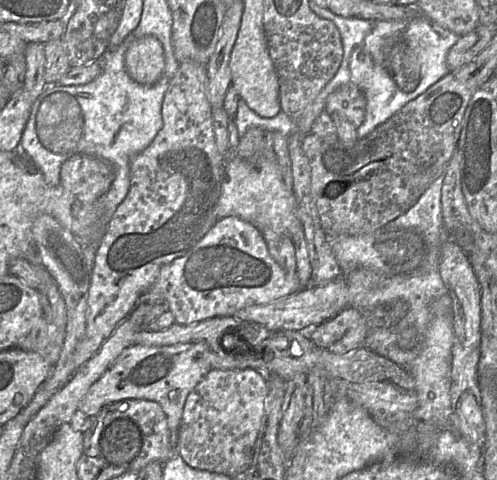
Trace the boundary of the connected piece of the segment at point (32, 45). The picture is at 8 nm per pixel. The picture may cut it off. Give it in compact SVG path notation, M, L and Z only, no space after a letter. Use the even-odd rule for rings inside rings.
M28 42L25 49L26 76L24 89L32 103L46 87L44 45L39 42Z

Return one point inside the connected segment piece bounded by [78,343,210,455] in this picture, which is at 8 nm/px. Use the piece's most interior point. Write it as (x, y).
(167, 374)

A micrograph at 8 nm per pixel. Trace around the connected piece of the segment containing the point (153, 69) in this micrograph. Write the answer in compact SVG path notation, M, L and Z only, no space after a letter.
M154 36L131 39L125 53L128 75L142 85L153 85L163 75L165 54L161 42Z

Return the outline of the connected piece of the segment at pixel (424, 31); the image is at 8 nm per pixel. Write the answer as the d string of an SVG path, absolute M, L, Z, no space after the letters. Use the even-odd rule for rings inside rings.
M313 1L310 2L310 7L317 16L331 20L337 26L343 45L341 65L333 79L325 86L327 97L339 87L347 84L357 86L366 97L365 118L362 124L357 127L358 139L365 137L409 101L418 97L449 73L447 55L460 36L427 17L398 21L345 18L334 14L328 8L318 6ZM398 42L403 42L410 48L420 66L419 84L414 91L408 93L398 88L386 69L388 52Z

